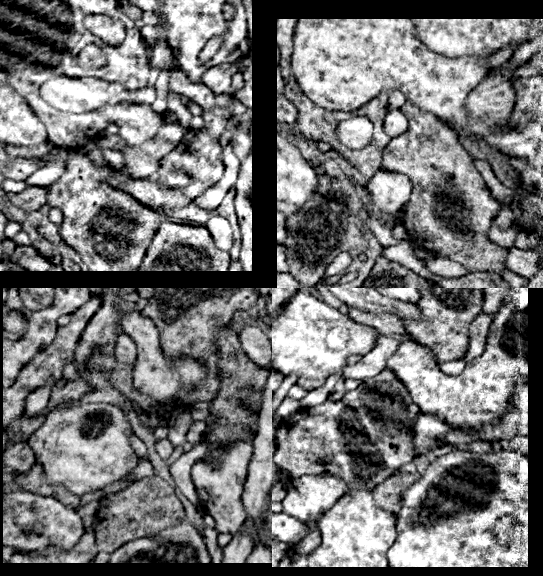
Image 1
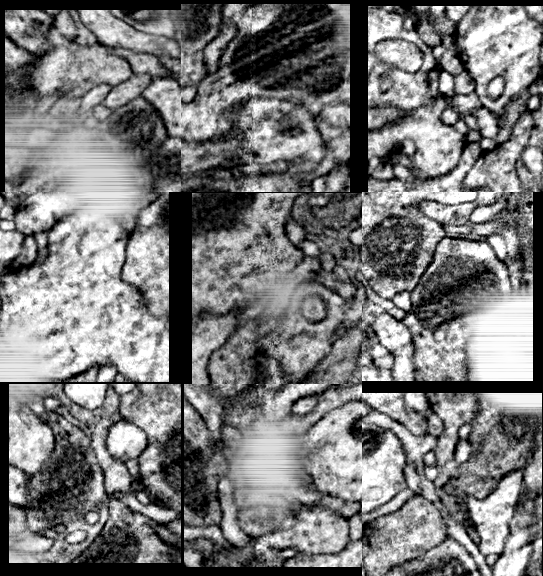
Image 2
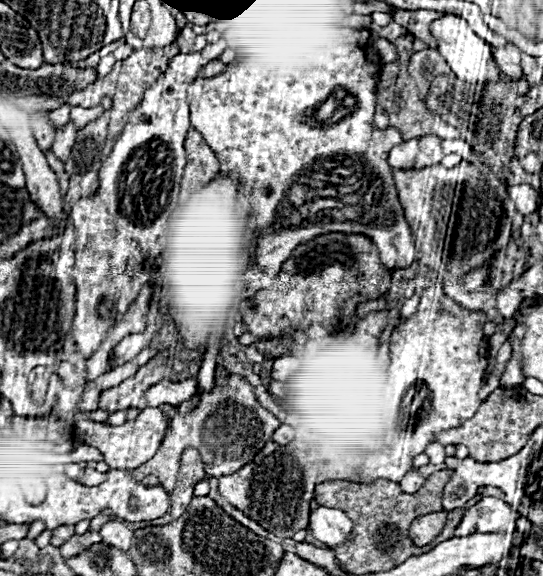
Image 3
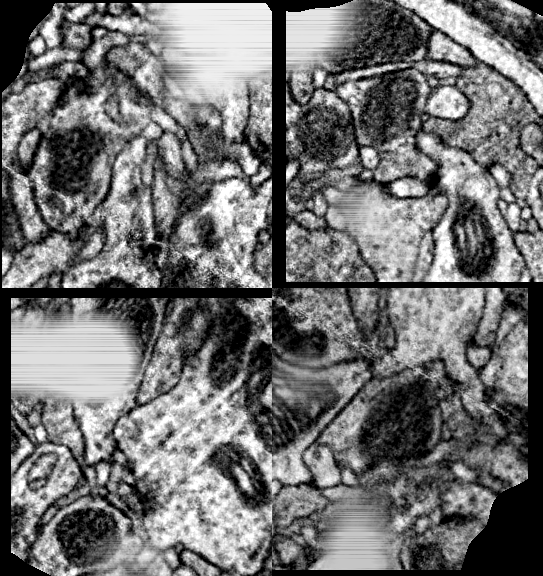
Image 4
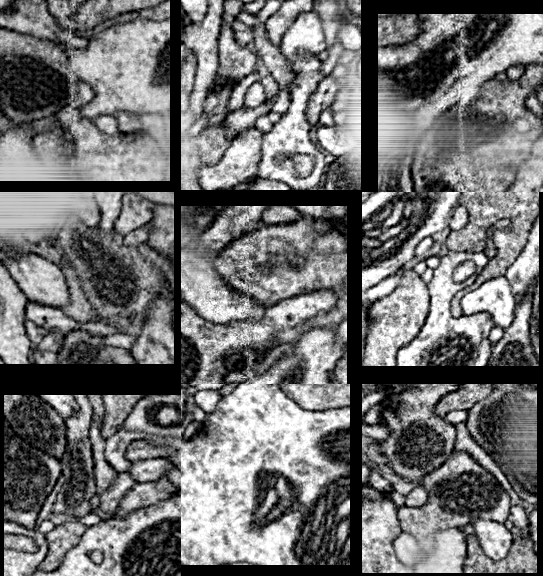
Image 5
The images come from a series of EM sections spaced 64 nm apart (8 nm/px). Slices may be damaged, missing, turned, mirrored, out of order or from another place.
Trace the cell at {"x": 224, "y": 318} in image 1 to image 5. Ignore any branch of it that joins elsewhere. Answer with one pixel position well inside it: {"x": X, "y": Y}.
{"x": 461, "y": 492}

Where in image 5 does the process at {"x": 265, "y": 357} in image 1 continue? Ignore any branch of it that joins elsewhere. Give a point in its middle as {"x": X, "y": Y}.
{"x": 495, "y": 539}

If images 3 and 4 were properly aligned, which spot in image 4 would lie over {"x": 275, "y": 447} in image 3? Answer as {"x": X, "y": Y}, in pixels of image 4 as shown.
{"x": 365, "y": 143}

